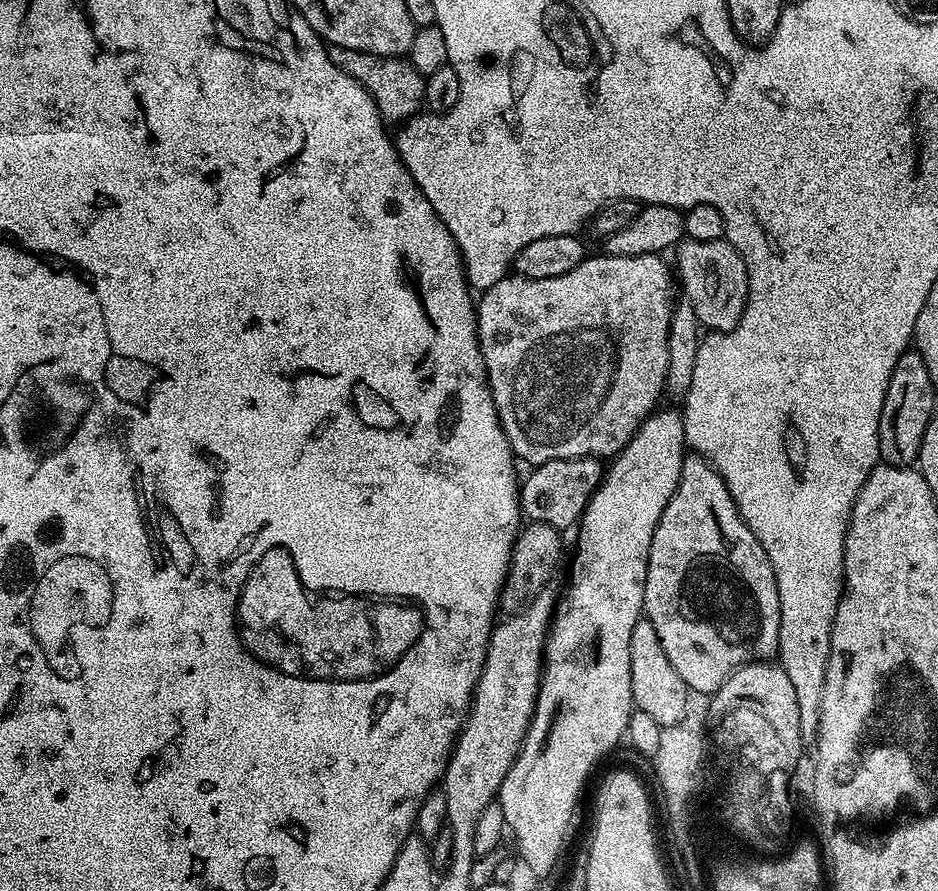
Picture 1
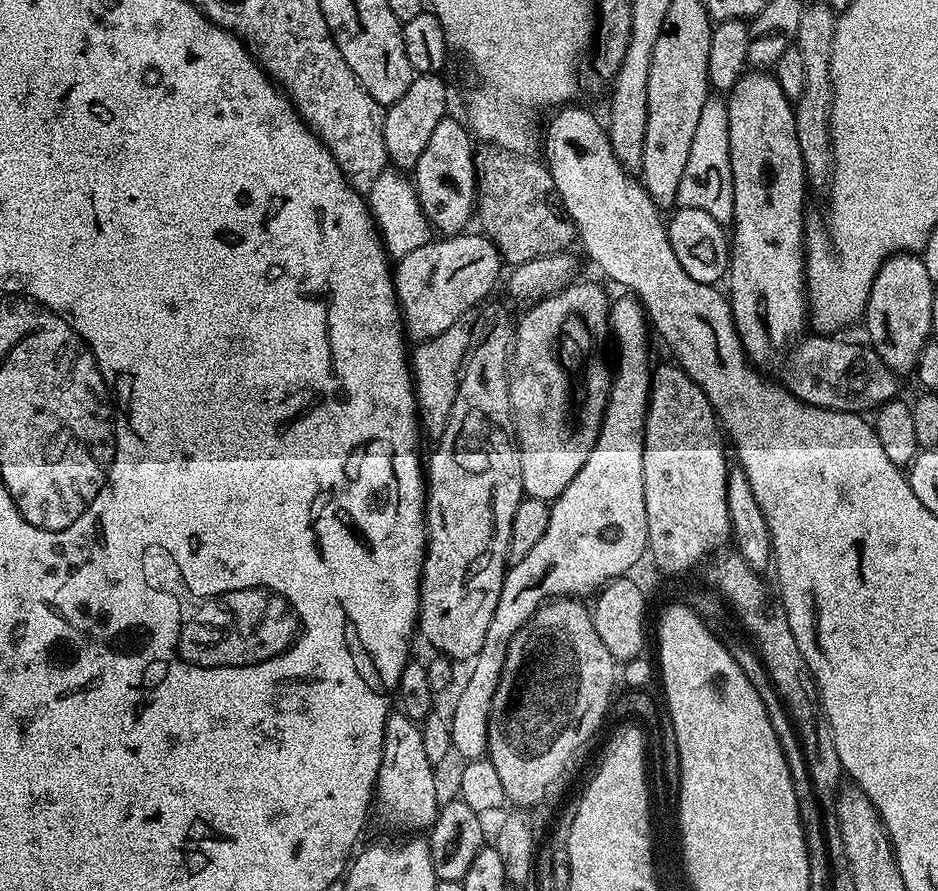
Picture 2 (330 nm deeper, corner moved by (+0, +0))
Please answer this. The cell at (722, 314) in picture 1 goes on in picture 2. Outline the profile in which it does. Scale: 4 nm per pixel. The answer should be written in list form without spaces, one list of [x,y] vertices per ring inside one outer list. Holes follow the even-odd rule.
[[[828,334],[811,335],[805,335],[791,349],[792,357],[784,364],[782,383],[797,400],[835,412],[868,414],[897,399],[897,373],[892,372],[870,346],[855,344],[852,340],[836,340],[840,338]]]

